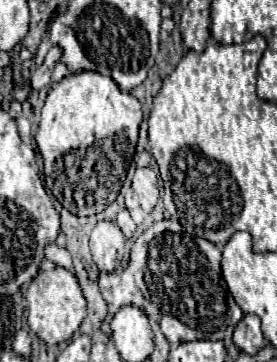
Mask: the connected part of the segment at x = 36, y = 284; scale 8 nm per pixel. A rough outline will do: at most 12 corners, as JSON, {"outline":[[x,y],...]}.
{"outline":[[62,266],[24,288],[28,326],[48,346],[86,318],[78,278]]}

